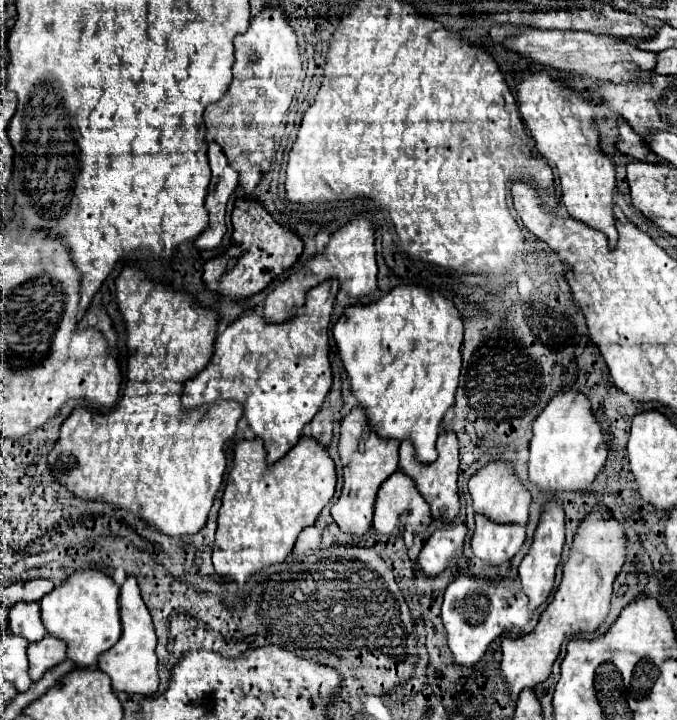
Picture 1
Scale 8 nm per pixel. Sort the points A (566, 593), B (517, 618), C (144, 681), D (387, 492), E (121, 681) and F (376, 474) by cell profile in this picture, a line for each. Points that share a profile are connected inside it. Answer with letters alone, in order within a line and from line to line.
A
B
C E
D
F

